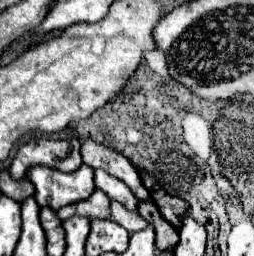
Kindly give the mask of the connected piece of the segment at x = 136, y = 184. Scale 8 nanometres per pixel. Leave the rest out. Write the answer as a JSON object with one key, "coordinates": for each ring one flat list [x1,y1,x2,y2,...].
{"coordinates":[[83,141,81,143,81,155,83,155,83,163,93,167,93,169,105,169,109,175,121,179,125,185,129,185,129,189,133,191,133,195,139,201,151,201,149,191,143,187,141,177,139,177,139,169,125,159,121,153,113,151,113,149,105,149,105,145,99,145,95,141]]}

